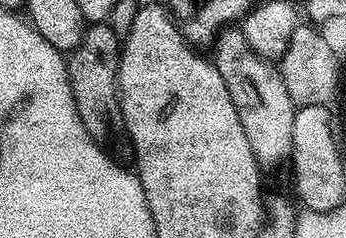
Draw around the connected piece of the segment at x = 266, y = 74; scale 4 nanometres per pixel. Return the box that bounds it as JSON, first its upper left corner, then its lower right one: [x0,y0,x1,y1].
[211,26,297,170]

